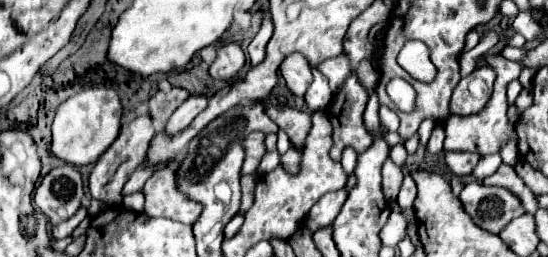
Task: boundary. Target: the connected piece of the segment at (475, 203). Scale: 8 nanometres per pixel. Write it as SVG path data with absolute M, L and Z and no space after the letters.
M482 181L468 183L460 193L460 201L472 221L490 233L498 233L506 223L526 213L522 201L512 191L488 187Z

